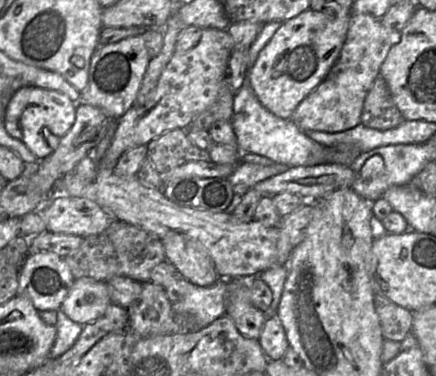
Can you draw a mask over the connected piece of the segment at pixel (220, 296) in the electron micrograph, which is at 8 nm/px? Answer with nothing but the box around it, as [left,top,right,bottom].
[173,277,229,330]

